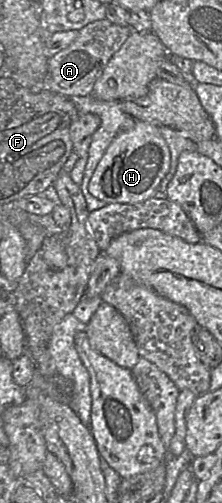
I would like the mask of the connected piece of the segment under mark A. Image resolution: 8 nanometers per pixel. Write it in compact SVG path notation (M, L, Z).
M106 18L87 24L68 47L48 59L47 87L66 96L91 95L108 61L133 31L130 26L120 26Z

